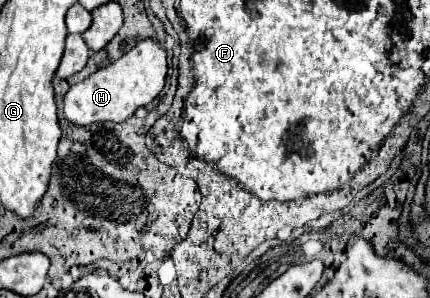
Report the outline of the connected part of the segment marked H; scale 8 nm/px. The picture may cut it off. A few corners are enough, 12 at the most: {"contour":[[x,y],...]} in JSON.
{"contour":[[146,38],[64,96],[78,126],[124,122],[162,92],[166,50]]}

